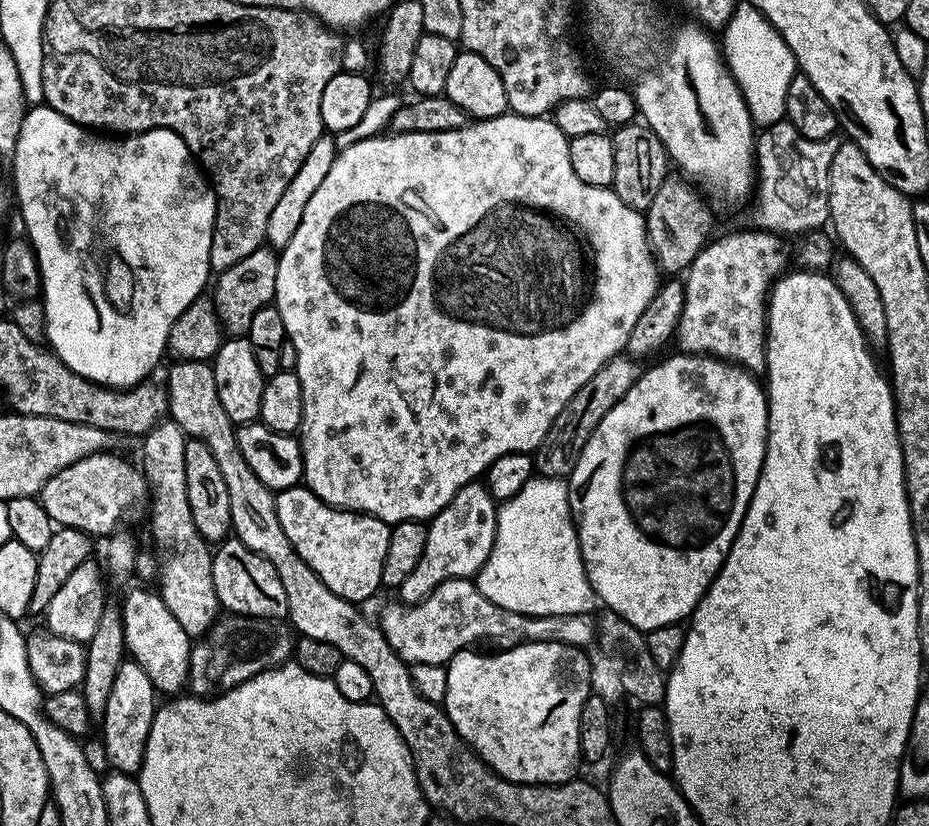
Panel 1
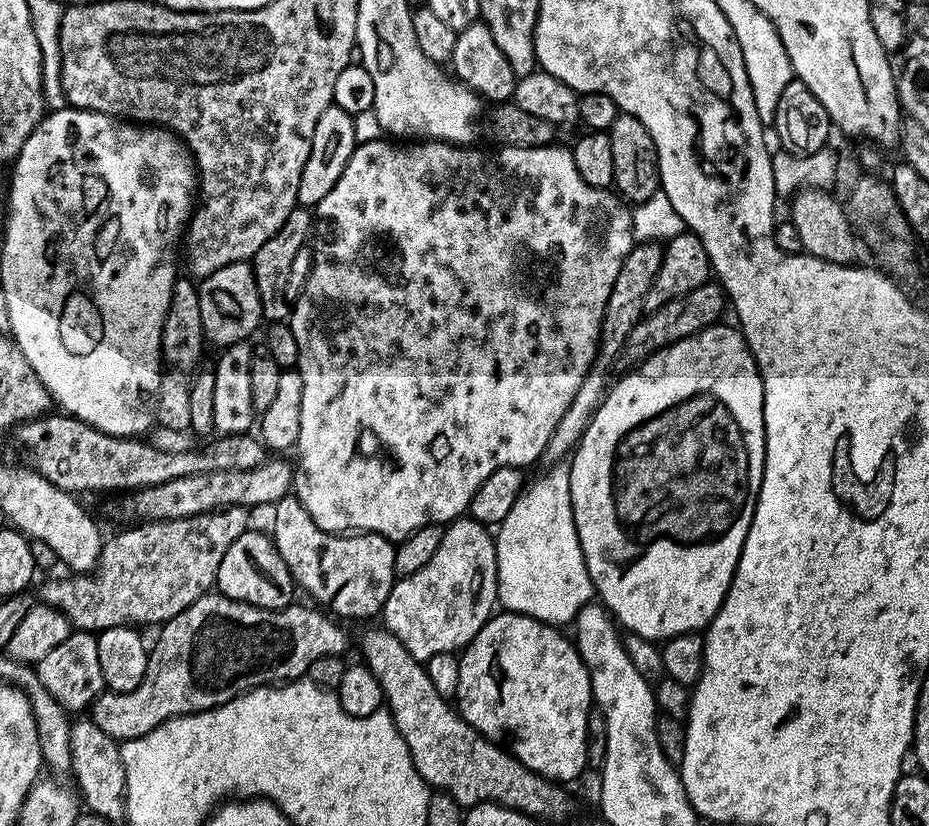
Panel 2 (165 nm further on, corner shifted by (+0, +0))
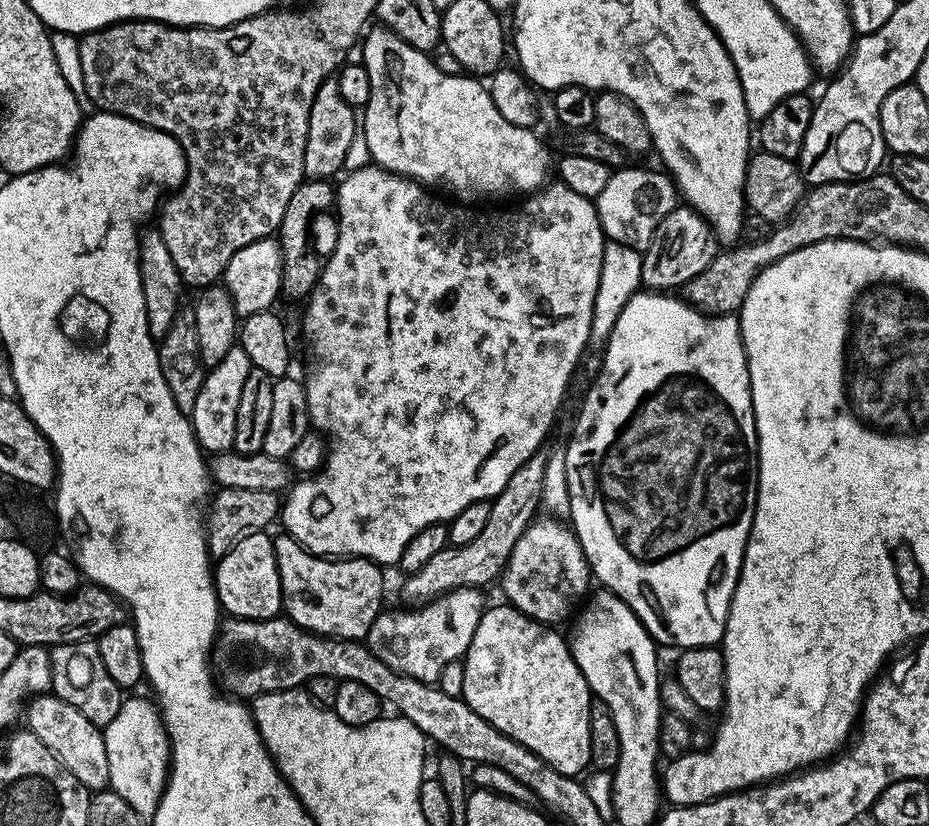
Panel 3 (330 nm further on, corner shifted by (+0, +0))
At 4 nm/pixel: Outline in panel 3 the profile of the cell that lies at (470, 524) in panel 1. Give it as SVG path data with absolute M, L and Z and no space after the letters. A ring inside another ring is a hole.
M455 588L453 592L437 596L426 604L405 607L405 612L381 611L370 626L366 647L386 666L403 676L439 681L444 667L452 660L460 660L468 651L486 607L486 601L480 595L479 588Z

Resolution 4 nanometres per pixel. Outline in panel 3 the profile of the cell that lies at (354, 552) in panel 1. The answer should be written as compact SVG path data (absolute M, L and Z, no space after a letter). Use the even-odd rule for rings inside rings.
M280 534L280 537L277 535L272 545L278 562L280 588L284 592L282 608L287 619L294 621L300 628L307 629L308 632L318 632L342 640L363 641L370 626L382 611L380 599L384 596L384 576L380 573L383 572L381 565L375 564L373 560L359 558L316 556L312 552L307 552L293 536L287 534Z

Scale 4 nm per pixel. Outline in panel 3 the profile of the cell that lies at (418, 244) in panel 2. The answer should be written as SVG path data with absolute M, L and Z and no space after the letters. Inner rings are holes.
M369 162L365 168L353 168L347 173L348 177L341 182L340 188L334 192L334 213L340 219L340 233L336 236L336 249L332 252L332 257L327 257L323 265L320 281L316 283L310 295L307 297L308 305L304 308L304 336L308 339L308 348L312 351L312 373L306 379L308 389L308 419L311 427L315 431L327 437L328 454L324 458L324 467L319 472L309 475L307 478L298 479L287 489L286 499L282 504L282 521L284 520L283 531L289 536L293 536L307 552L312 552L316 556L326 556L329 558L359 558L362 560L373 560L375 564L381 566L399 565L402 558L402 550L422 530L431 524L441 522L451 522L466 506L470 506L479 500L491 501L510 482L510 474L518 470L518 466L525 464L530 457L537 455L541 451L540 443L548 436L548 431L552 428L552 423L556 420L556 415L560 412L560 403L564 400L564 395L568 392L568 383L572 380L572 375L576 372L576 363L580 360L580 355L584 352L584 347L589 347L590 326L592 325L592 314L594 312L594 294L598 294L598 282L602 278L602 254L606 237L604 228L599 222L596 213L596 206L593 201L587 200L582 194L574 194L570 186L559 182L548 182L536 189L535 192L525 195L524 200L513 212L475 212L472 208L463 208L460 204L443 204L440 200L432 200L432 196L425 185L416 180L409 180L406 176L400 176L397 172L388 172L378 164Z

